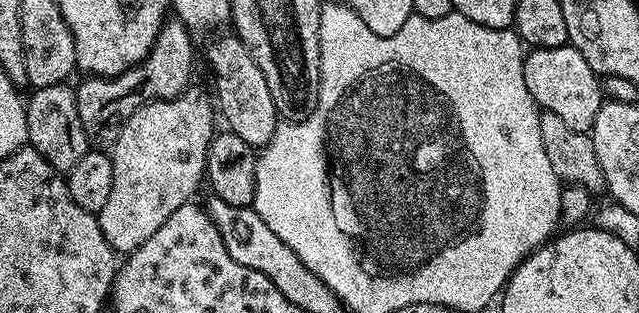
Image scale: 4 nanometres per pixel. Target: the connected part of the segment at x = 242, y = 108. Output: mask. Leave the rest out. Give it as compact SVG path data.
M228 32L208 44L207 62L215 77L213 98L217 103L218 113L227 117L226 129L241 136L241 140L245 140L245 144L252 148L262 147L275 131L277 115L273 96L269 96L269 84L265 84L265 76L261 73L261 68L257 68L257 60L253 60L251 50L245 48L238 34Z

